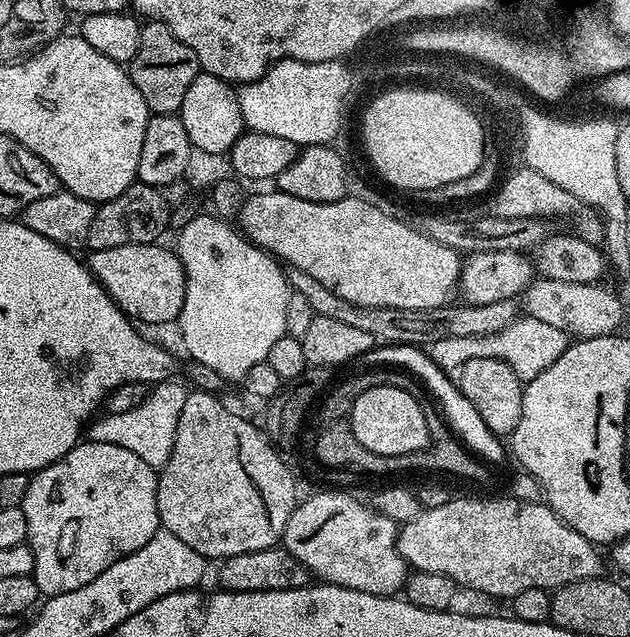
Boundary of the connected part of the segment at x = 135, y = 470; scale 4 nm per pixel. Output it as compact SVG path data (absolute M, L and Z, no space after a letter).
M81 441L75 447L70 448L61 459L54 461L49 467L35 472L29 478L23 509L26 513L26 529L28 530L27 544L34 553L34 569L31 576L36 580L41 596L51 597L70 593L70 589L82 589L82 585L90 585L90 581L94 581L94 577L98 577L98 573L110 569L110 565L114 565L114 561L142 549L142 545L146 545L146 541L150 541L150 537L154 537L154 533L161 530L158 517L158 497L156 496L156 477L157 472L153 467L146 465L146 461L142 461L142 457L138 457L122 445Z

